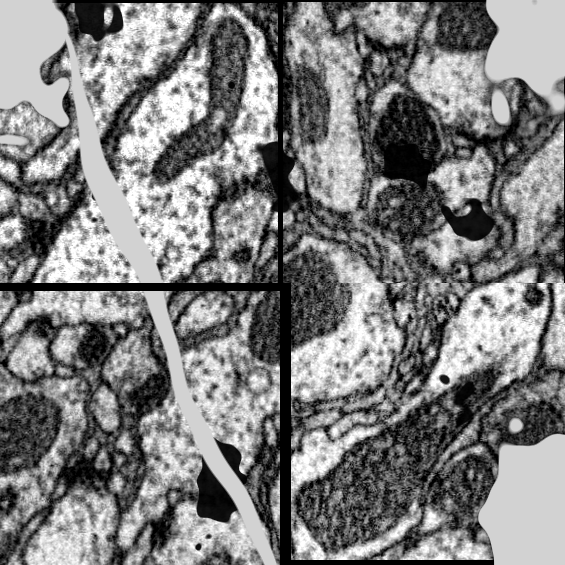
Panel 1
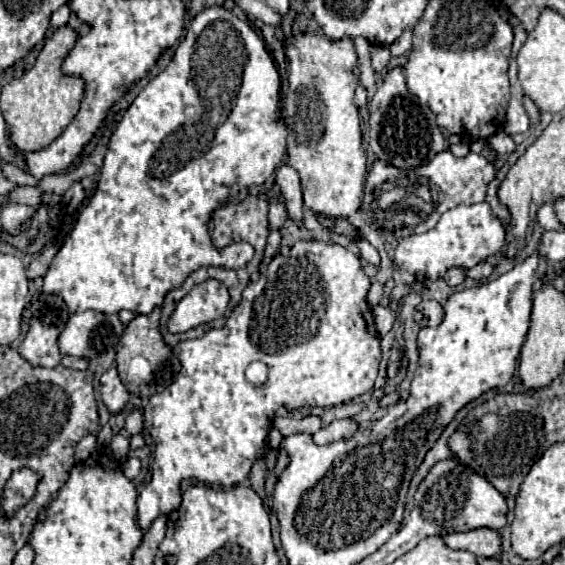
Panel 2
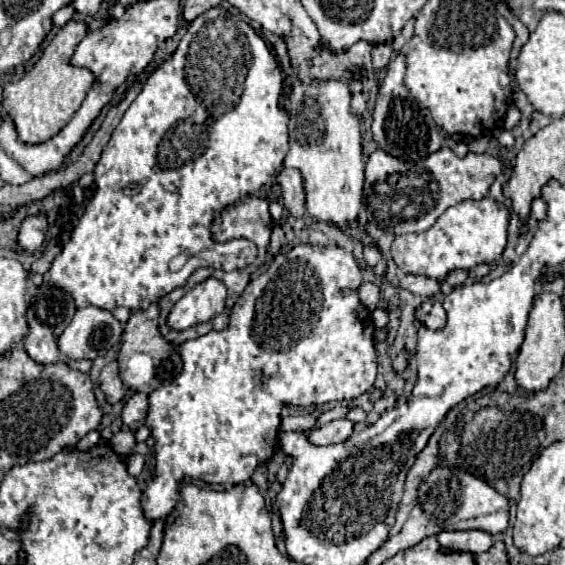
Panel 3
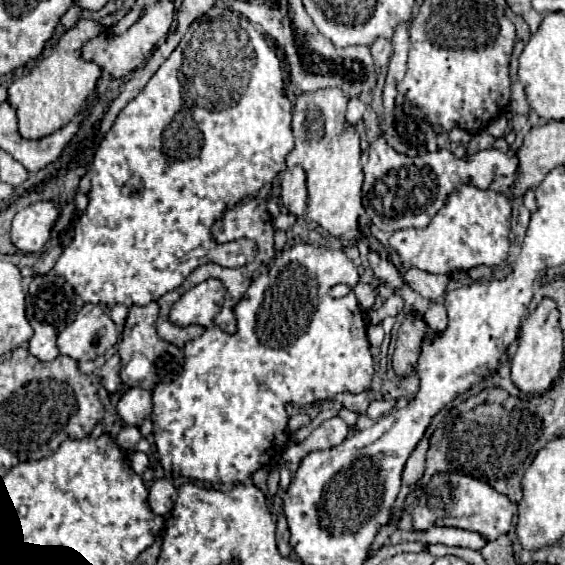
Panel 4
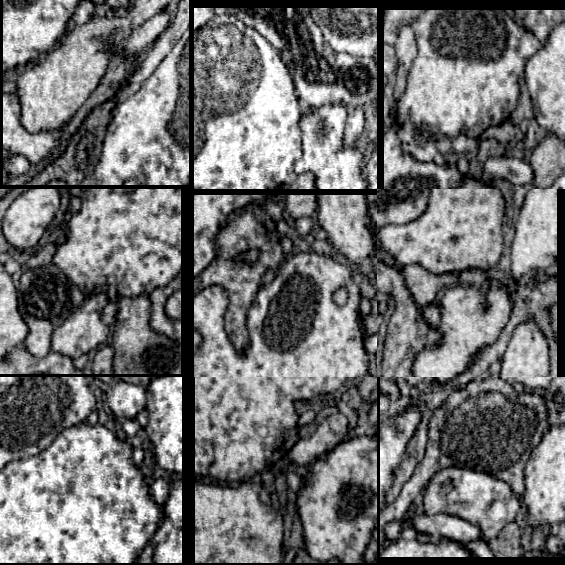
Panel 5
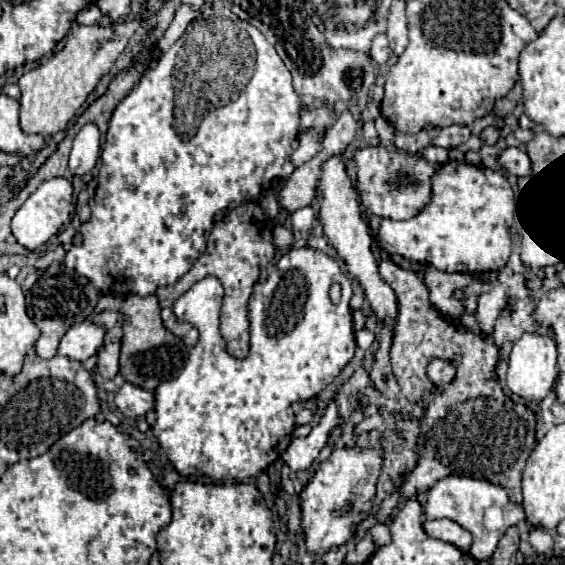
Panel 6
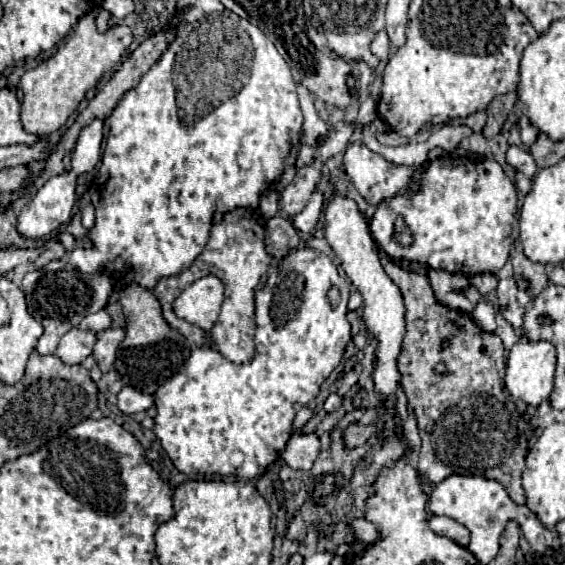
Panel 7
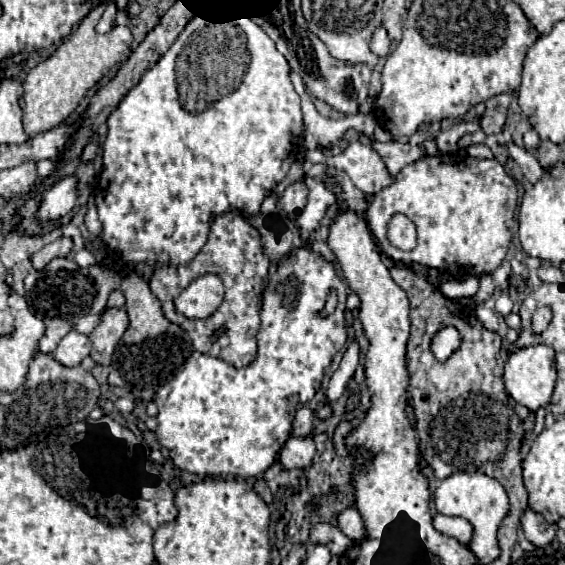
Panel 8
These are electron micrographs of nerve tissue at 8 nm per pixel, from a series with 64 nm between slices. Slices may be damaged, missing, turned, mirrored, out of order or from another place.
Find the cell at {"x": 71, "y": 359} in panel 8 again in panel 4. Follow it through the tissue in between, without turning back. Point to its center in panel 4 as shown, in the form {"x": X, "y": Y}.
{"x": 94, "y": 334}

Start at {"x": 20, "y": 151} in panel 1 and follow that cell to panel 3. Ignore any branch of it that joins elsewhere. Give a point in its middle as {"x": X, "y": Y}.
{"x": 52, "y": 92}

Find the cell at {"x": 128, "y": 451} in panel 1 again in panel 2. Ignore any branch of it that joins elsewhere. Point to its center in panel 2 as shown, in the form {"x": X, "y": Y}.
{"x": 135, "y": 423}

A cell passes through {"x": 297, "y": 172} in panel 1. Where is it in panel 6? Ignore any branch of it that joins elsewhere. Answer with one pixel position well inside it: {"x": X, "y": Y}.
{"x": 299, "y": 192}

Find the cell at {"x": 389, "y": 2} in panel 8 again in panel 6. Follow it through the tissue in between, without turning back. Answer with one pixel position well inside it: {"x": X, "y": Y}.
{"x": 398, "y": 37}

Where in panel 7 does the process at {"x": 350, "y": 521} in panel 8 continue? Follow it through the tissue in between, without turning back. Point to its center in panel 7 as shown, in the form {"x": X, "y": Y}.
{"x": 367, "y": 534}

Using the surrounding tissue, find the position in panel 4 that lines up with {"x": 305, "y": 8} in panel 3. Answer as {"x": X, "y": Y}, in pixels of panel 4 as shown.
{"x": 305, "y": 8}

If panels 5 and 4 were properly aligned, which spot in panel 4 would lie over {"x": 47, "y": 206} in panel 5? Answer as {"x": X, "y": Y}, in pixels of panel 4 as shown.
{"x": 54, "y": 209}

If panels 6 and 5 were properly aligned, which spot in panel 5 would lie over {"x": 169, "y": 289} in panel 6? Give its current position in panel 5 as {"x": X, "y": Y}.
{"x": 162, "y": 286}

